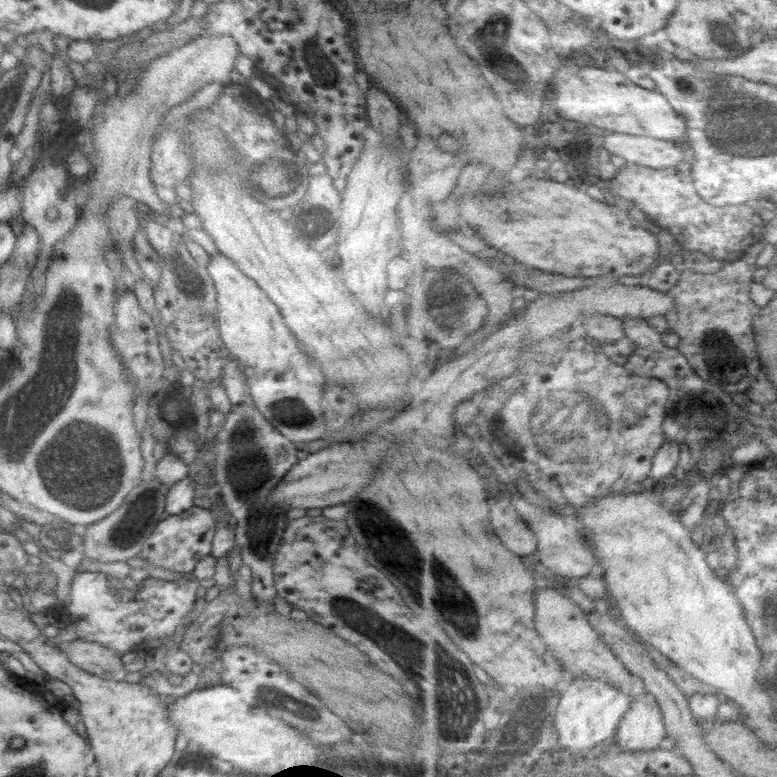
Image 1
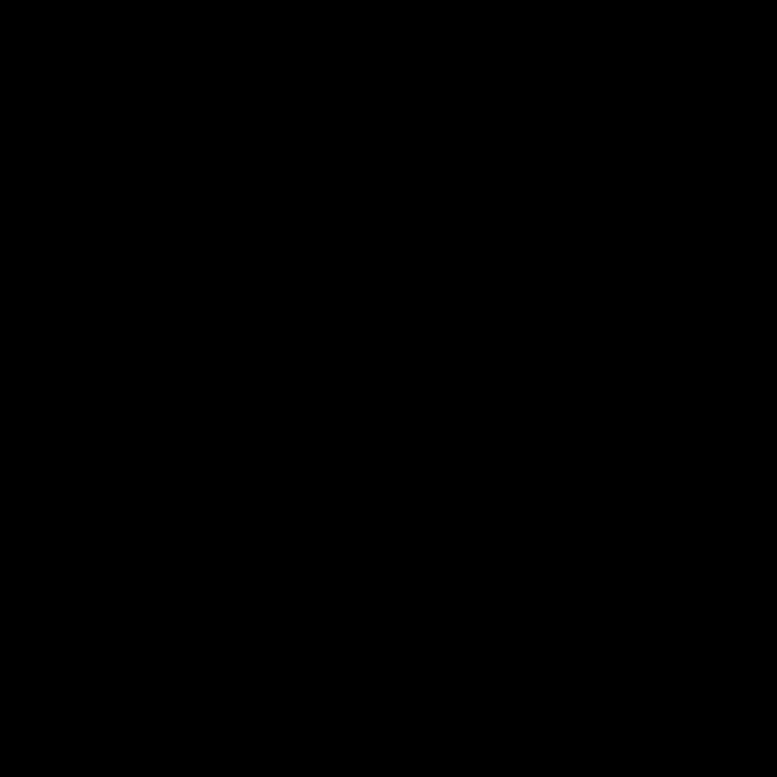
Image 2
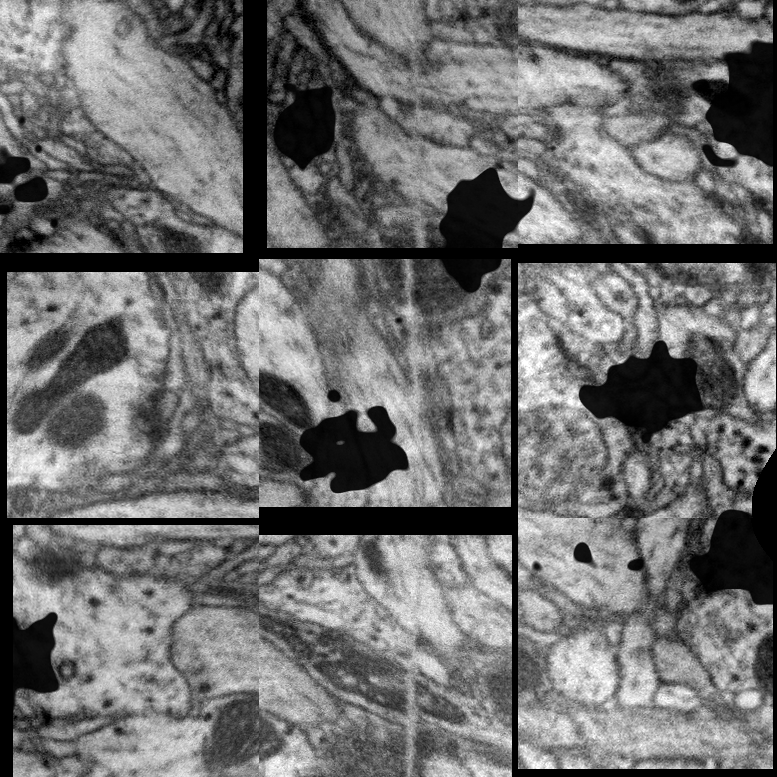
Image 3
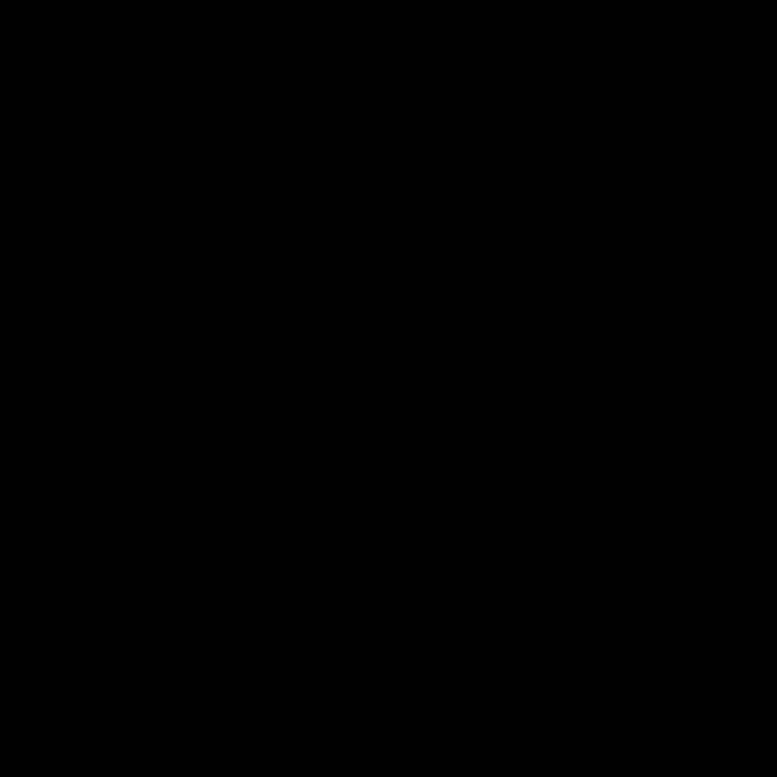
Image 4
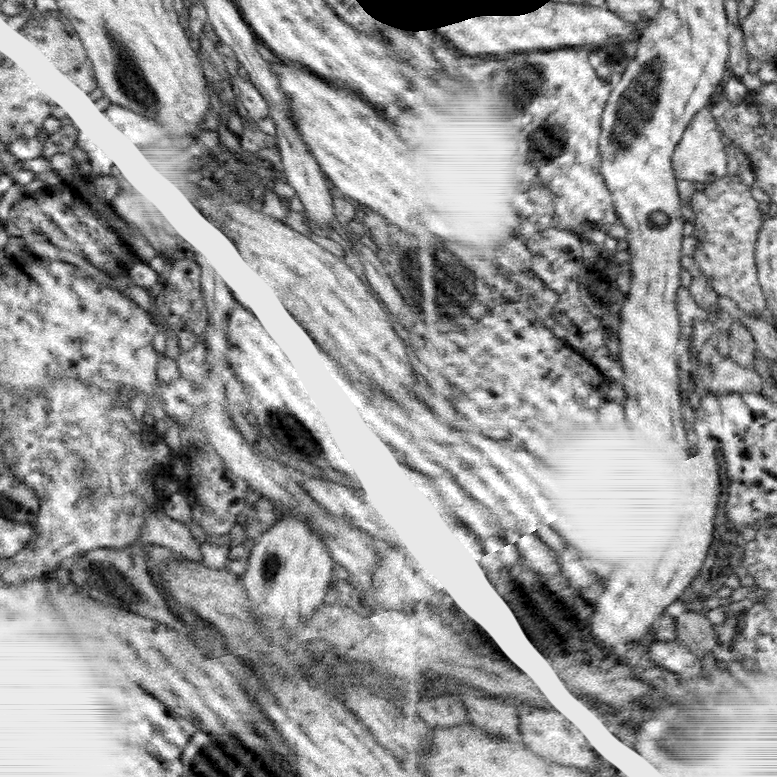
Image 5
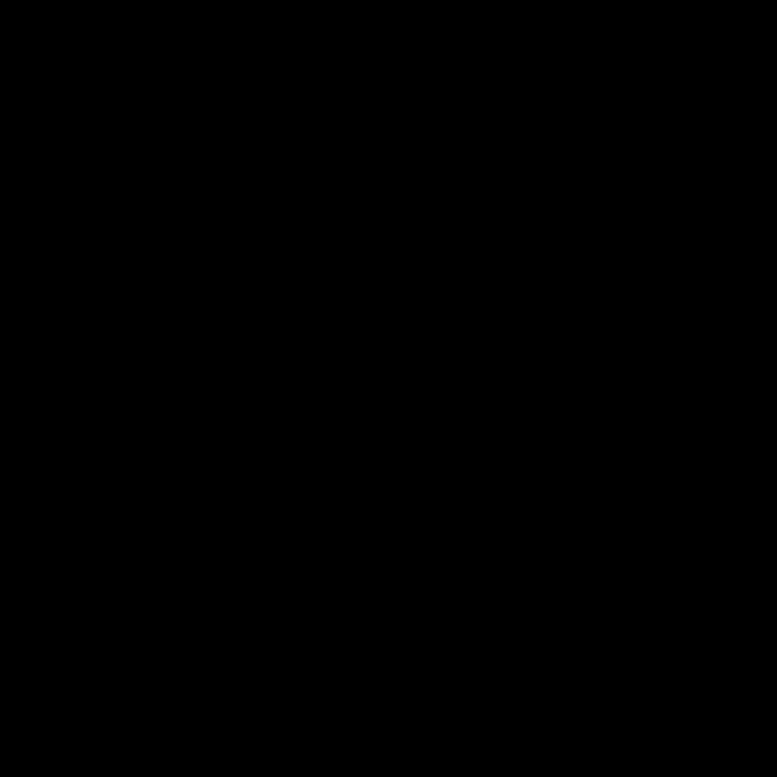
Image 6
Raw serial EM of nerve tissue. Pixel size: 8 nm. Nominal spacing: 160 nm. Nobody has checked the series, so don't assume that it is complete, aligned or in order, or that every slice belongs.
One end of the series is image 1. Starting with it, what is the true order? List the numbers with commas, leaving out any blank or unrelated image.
1, 3, 5

